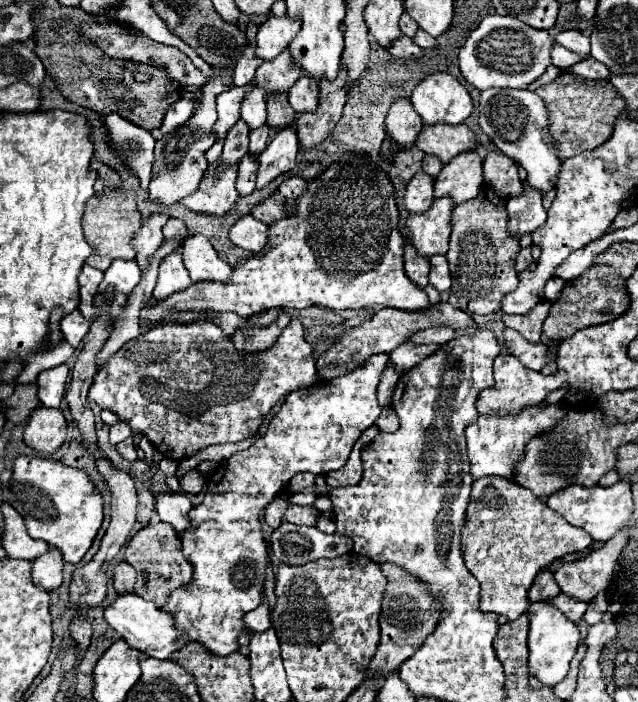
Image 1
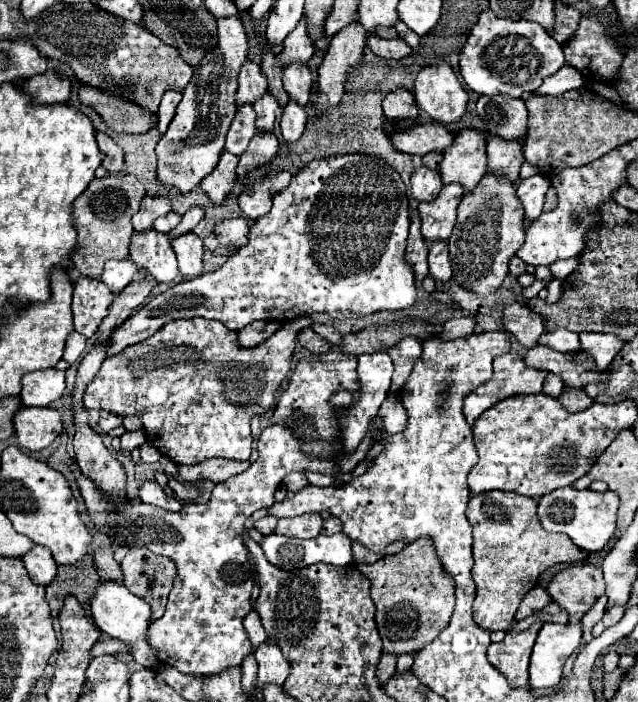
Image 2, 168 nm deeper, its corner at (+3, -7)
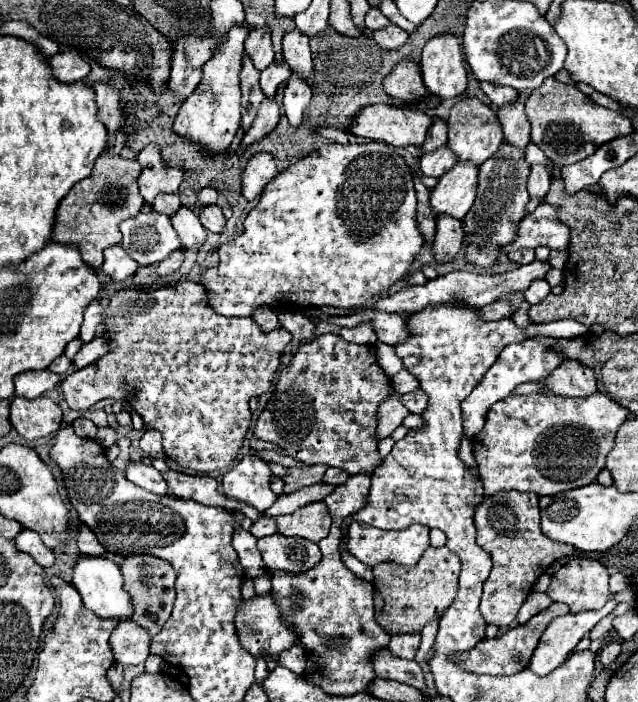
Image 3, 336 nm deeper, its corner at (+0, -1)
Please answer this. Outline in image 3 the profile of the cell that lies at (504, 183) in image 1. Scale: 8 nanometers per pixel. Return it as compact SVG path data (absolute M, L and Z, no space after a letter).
M518 99L516 105L510 105L508 109L498 109L498 119L502 123L504 143L526 151L526 145L530 143L530 125L524 113L524 101Z

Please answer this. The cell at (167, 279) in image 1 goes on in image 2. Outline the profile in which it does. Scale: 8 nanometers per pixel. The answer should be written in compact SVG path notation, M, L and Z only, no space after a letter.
M153 227L149 231L135 231L129 243L129 259L151 273L159 283L171 283L179 269L175 251L165 233L157 233Z

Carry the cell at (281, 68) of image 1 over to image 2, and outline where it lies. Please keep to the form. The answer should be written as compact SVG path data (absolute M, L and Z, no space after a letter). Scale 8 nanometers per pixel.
M301 19L301 23L287 35L283 45L285 45L285 49L279 53L281 67L287 67L291 61L307 63L311 59L311 55L315 53L315 45L307 37L307 23L305 23L305 19Z

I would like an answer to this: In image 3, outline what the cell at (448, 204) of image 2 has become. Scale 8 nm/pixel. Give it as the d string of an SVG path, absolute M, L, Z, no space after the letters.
M454 165L430 193L430 207L436 215L450 215L462 219L476 197L476 177L478 169L472 165Z

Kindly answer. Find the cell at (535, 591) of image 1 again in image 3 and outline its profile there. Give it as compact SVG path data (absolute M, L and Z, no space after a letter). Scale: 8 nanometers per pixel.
M532 591L532 593L526 597L526 601L524 601L524 605L522 605L520 613L518 613L518 623L526 623L530 617L534 617L536 613L544 611L544 609L550 607L550 605L552 605L552 599L550 599L546 593L536 593L536 591Z

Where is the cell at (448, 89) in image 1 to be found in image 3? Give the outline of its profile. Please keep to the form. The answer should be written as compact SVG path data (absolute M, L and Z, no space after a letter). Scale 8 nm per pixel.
M454 35L430 39L422 51L420 71L424 85L440 99L456 99L466 91L466 67Z

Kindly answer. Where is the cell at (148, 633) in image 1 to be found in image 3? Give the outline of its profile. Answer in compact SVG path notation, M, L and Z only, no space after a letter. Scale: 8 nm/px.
M80 557L80 561L74 567L74 577L72 585L80 591L80 597L84 605L94 611L102 619L130 619L134 605L132 597L124 589L124 577L120 573L120 567L108 559L108 557Z

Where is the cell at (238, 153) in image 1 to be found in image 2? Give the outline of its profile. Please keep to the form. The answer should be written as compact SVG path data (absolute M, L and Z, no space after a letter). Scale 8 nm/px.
M253 105L249 107L239 107L235 113L235 119L231 123L231 129L227 133L227 143L225 149L233 155L241 155L245 147L249 145L251 137L255 135L255 111Z

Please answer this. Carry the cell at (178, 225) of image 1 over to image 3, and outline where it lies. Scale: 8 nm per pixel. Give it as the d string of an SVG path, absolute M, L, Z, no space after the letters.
M160 195L160 197L156 197L152 209L158 211L158 213L164 213L168 217L172 217L180 209L180 205L182 203L180 203L180 197L178 195Z

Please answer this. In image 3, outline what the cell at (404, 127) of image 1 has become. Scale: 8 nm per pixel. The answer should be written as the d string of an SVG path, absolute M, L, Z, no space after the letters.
M400 61L394 71L384 79L384 91L400 103L412 103L424 97L426 89L420 81L418 65L412 61Z

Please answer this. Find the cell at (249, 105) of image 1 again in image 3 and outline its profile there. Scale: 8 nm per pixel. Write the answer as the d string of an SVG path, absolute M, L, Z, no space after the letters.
M252 29L244 41L244 49L258 71L264 71L268 65L272 65L274 49L270 41L270 29Z

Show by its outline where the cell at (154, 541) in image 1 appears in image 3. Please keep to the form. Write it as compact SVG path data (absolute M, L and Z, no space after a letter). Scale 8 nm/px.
M130 555L126 557L126 561L120 565L122 575L124 575L124 585L128 589L128 593L132 595L132 603L134 603L134 615L132 619L146 627L150 631L150 635L156 635L162 625L166 623L166 619L170 617L172 605L174 605L174 581L176 581L176 573L174 567L154 555Z

